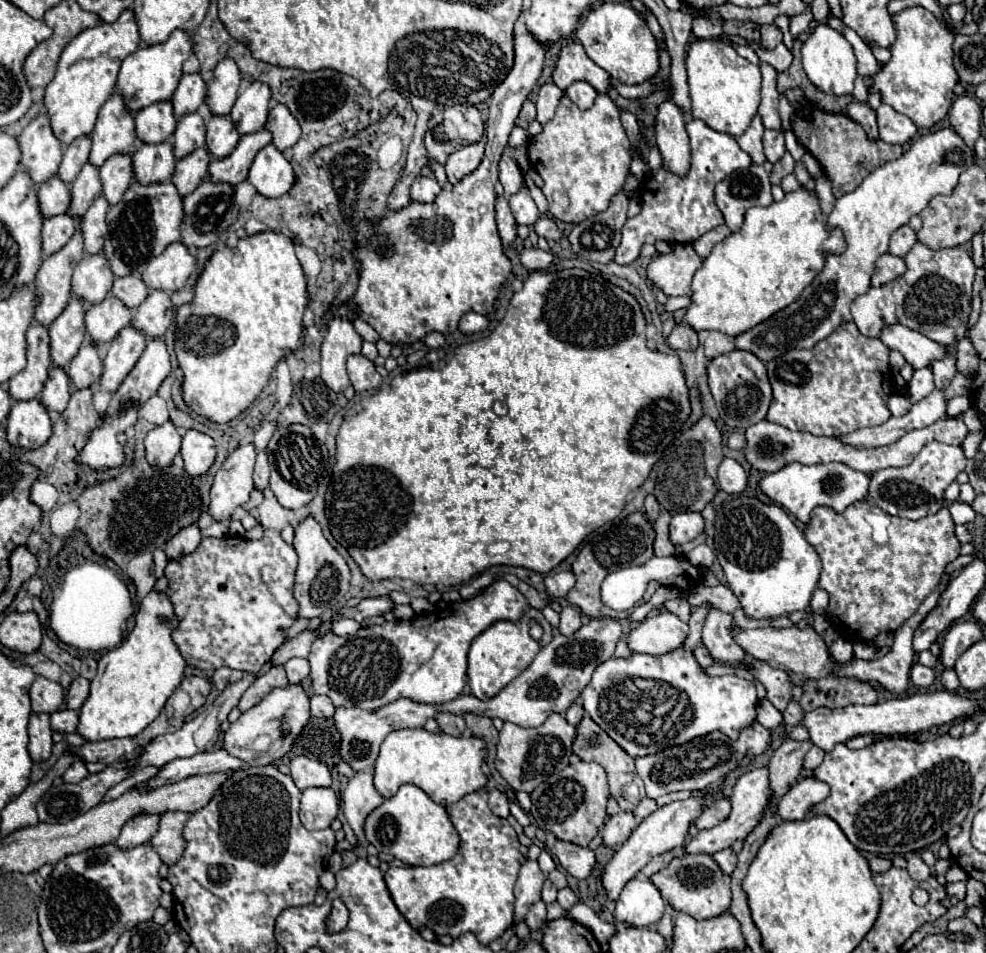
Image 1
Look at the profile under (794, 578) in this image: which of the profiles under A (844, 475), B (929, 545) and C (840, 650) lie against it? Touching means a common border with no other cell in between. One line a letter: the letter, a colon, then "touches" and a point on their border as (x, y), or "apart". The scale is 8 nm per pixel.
A: touches (787, 513)
B: touches (816, 554)
C: apart

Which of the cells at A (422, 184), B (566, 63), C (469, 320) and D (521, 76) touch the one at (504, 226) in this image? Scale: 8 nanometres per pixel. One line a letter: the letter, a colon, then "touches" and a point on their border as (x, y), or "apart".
A: apart
B: apart
C: apart
D: touches (496, 224)

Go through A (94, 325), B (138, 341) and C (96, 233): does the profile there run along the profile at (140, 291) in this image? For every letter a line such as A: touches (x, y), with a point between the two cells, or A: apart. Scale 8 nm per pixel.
A: touches (121, 301)
B: apart
C: apart

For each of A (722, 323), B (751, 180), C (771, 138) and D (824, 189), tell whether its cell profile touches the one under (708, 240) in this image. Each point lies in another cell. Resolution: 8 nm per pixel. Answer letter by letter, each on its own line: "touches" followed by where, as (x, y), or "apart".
A: touches (717, 243)
B: touches (728, 227)
C: apart
D: apart

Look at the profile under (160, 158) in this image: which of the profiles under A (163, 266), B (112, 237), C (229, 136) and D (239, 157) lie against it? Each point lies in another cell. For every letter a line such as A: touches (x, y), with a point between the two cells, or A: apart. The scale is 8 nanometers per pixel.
A: apart
B: touches (151, 182)
C: apart
D: apart

